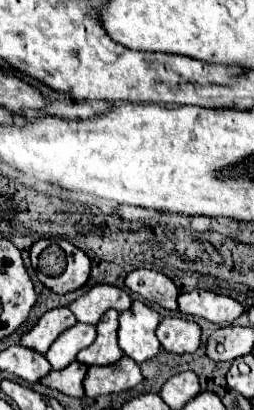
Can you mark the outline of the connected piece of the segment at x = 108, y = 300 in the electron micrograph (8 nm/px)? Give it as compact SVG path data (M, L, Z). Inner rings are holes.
M97 284L89 292L79 296L73 304L69 304L69 310L75 314L77 322L97 324L107 310L113 308L117 312L125 312L129 310L129 306L131 306L131 296L127 292L123 292L117 286Z

